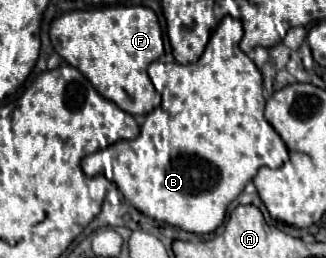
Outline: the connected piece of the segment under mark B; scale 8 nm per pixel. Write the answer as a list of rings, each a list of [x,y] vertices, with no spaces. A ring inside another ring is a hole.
[[[224,17],[218,29],[212,33],[204,55],[196,63],[173,65],[154,61],[147,72],[154,88],[162,95],[162,109],[156,109],[148,115],[150,121],[142,123],[140,135],[136,139],[118,141],[96,151],[94,155],[86,155],[82,159],[82,169],[86,176],[104,175],[118,185],[120,193],[130,205],[156,221],[178,225],[180,229],[198,235],[216,231],[226,217],[226,207],[244,191],[244,185],[252,181],[264,163],[268,167],[280,167],[288,161],[288,149],[282,137],[264,117],[266,100],[262,93],[262,75],[252,59],[238,47],[242,37],[242,21]],[[174,97],[182,101],[182,109],[178,103],[174,103]],[[246,99],[254,99],[254,111],[248,109],[250,101]]]

